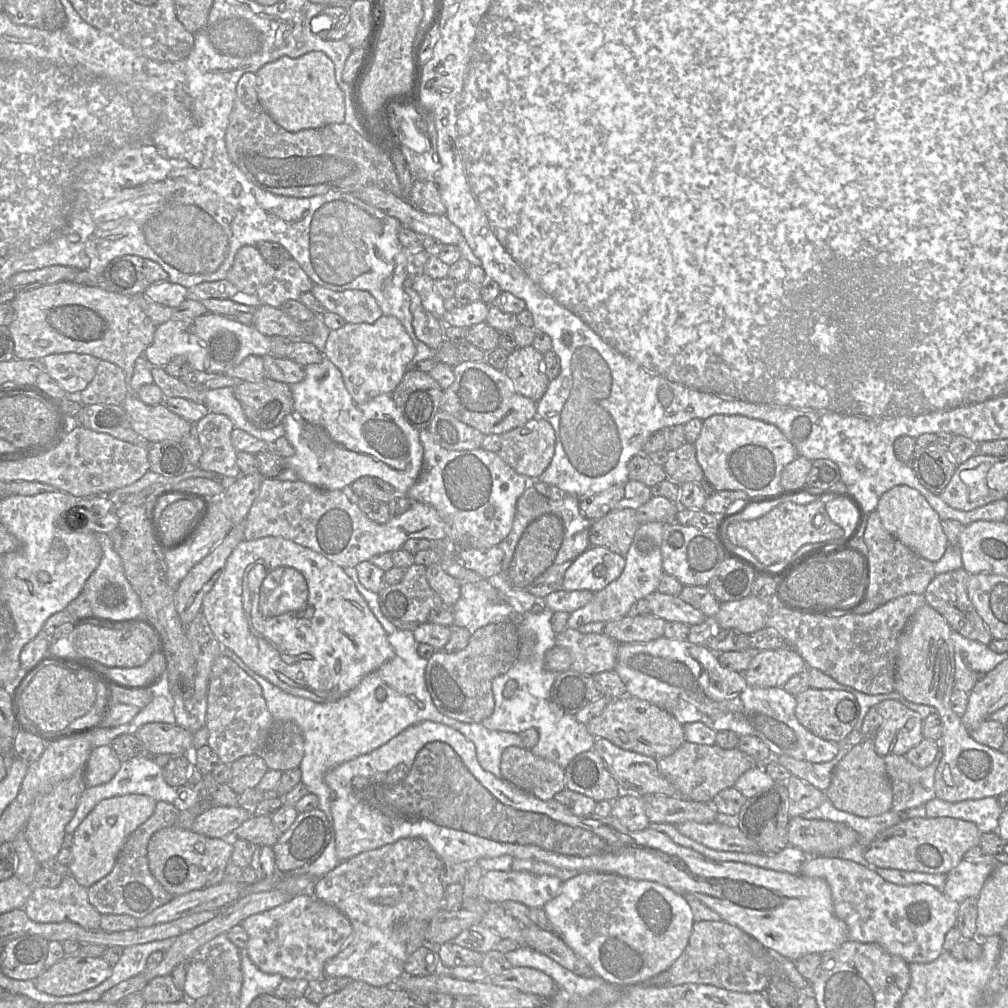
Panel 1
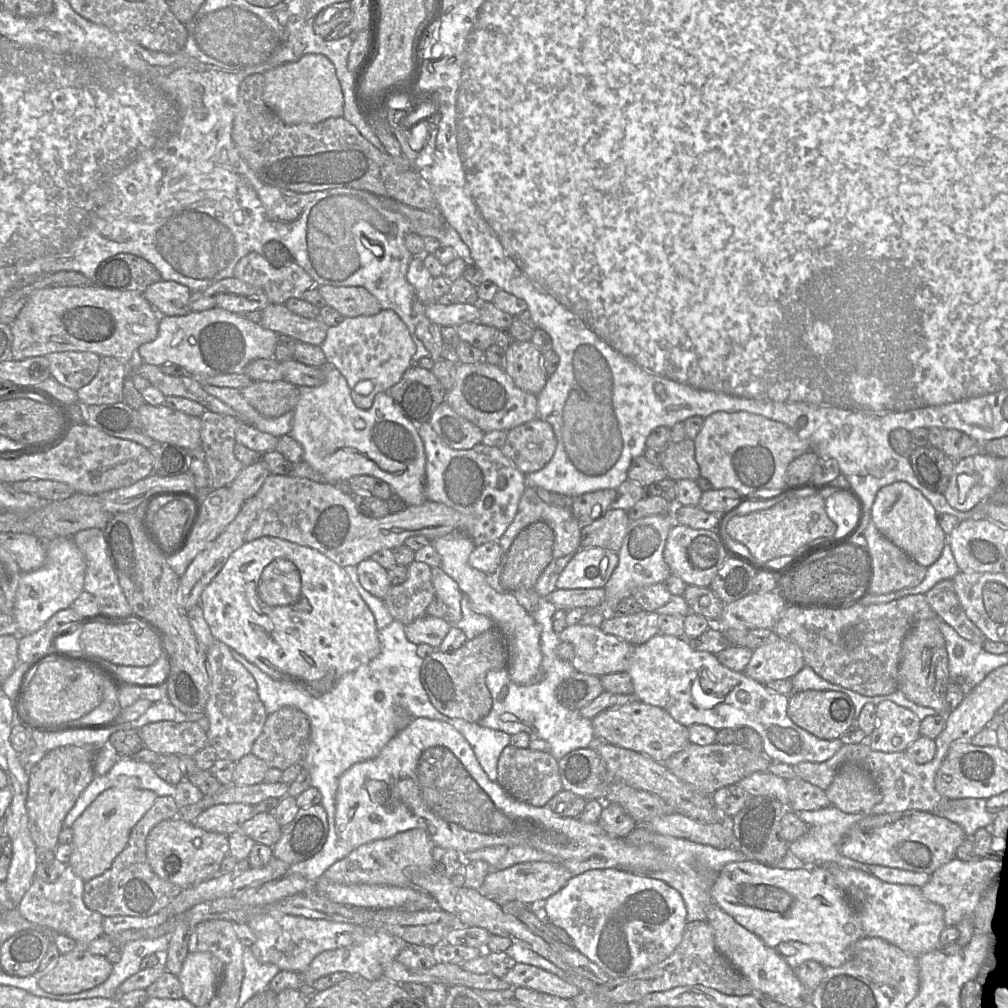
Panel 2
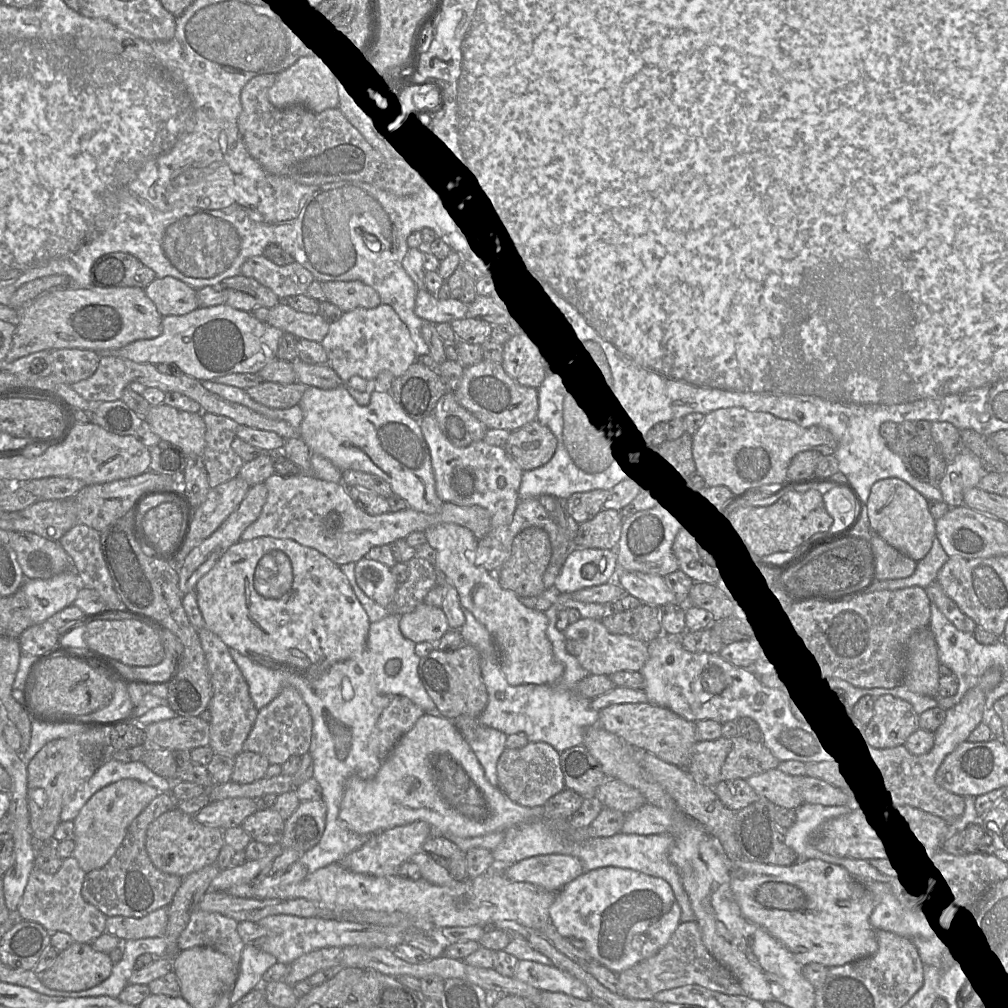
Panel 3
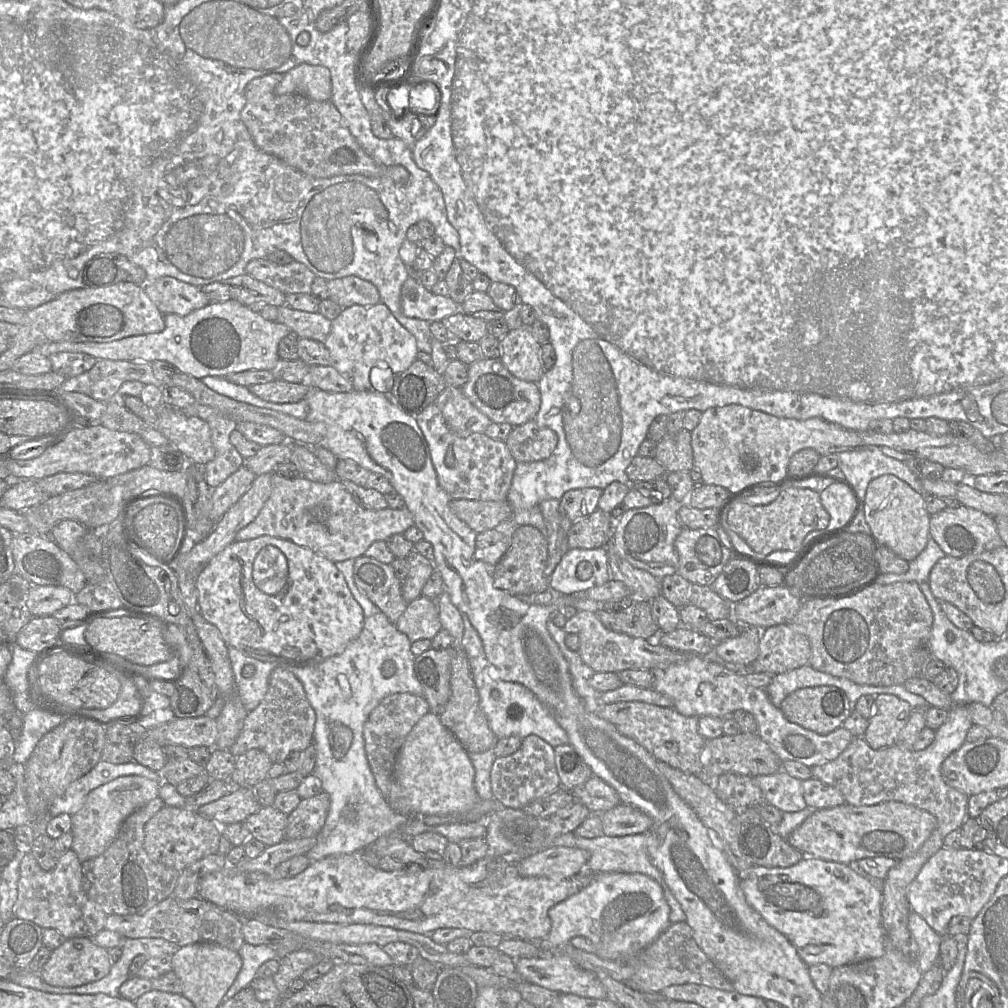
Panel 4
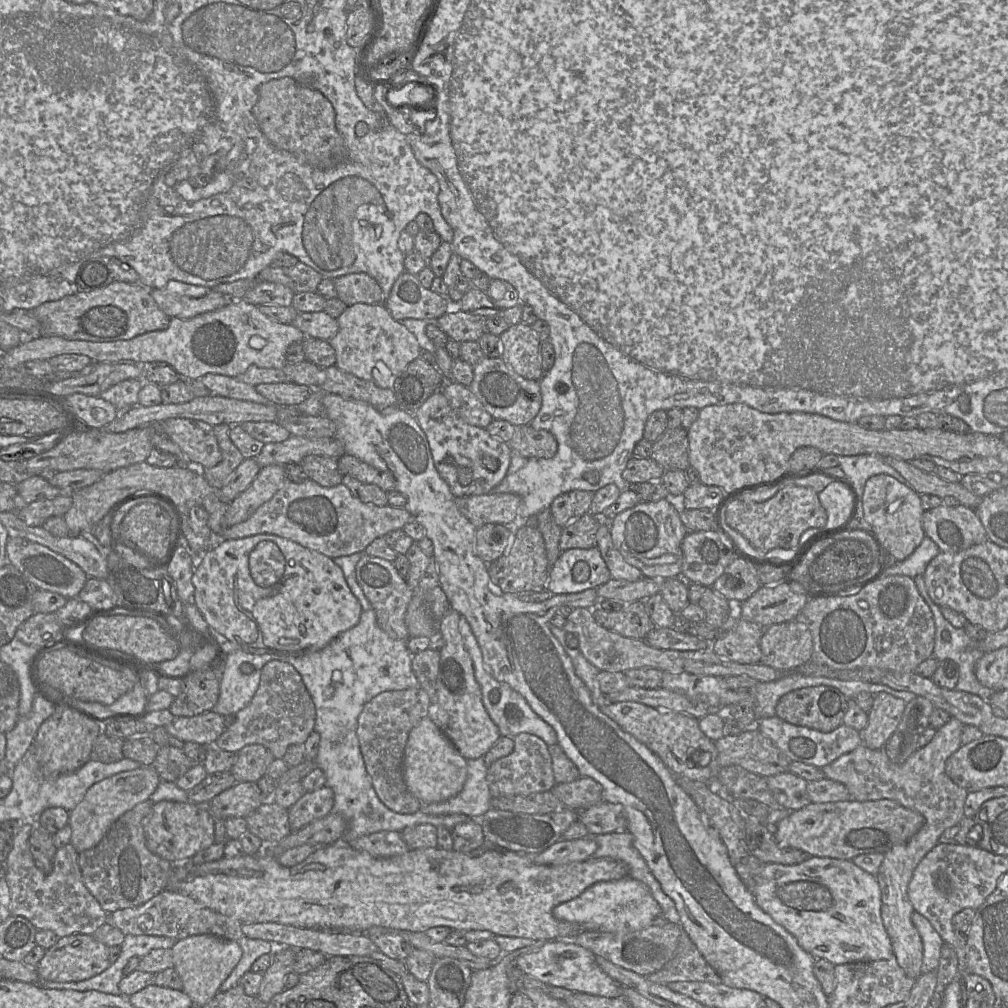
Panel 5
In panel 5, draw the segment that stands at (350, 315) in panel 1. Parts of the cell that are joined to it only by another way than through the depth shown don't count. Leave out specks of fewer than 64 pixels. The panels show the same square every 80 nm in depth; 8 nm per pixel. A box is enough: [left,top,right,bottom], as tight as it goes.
[333,273,383,305]

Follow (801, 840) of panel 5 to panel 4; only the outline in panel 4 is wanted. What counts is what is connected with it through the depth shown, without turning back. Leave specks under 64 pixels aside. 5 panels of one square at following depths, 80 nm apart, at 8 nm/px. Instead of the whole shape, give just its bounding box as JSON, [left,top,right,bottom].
[786,801,937,864]

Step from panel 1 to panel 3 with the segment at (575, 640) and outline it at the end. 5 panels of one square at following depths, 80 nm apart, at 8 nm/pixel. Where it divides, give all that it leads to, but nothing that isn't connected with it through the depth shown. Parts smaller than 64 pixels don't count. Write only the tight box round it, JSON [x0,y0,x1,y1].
[562,618,649,676]

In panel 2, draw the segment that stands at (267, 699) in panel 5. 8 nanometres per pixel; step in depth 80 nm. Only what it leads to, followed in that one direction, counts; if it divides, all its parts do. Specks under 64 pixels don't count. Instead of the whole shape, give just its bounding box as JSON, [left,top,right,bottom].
[251,706,310,771]

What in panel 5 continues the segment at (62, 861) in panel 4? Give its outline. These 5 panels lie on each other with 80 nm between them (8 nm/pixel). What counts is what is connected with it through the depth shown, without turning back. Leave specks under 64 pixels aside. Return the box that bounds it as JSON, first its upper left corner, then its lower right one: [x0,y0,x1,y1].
[5,822,108,938]

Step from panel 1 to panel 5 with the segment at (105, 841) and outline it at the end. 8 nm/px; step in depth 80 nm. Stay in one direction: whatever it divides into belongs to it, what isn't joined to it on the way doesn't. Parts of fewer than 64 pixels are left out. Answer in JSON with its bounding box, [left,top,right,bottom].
[68,766,160,853]

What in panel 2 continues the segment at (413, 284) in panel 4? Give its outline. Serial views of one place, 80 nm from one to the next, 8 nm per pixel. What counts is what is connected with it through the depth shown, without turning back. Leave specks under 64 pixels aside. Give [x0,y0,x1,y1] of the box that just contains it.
[424,302,480,327]

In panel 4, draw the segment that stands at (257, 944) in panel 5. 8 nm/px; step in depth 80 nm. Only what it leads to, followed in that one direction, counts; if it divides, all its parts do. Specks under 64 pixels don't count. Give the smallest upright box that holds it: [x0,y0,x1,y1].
[225,942,277,999]

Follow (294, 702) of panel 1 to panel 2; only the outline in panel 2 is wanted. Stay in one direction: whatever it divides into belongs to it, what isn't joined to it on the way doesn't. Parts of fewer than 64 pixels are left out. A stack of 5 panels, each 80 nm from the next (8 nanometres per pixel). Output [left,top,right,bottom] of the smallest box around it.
[230,566,511,885]

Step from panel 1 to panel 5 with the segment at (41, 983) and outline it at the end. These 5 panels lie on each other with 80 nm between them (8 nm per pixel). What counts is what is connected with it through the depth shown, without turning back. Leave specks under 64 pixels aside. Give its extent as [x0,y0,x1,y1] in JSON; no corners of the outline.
[36,934,111,982]

